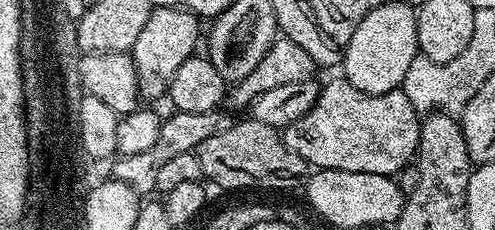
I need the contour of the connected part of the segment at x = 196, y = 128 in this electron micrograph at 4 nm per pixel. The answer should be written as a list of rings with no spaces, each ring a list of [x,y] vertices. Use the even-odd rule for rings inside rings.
[[[186,111],[185,113],[169,112],[169,117],[165,116],[160,123],[158,140],[156,140],[148,150],[141,151],[138,155],[117,156],[111,162],[111,176],[115,180],[126,183],[136,192],[137,195],[148,195],[144,193],[153,192],[158,183],[158,170],[170,159],[175,159],[177,155],[191,153],[199,149],[210,135],[218,135],[218,131],[226,131],[234,123],[233,118],[228,118],[224,111],[215,113],[198,113],[196,111]]]

